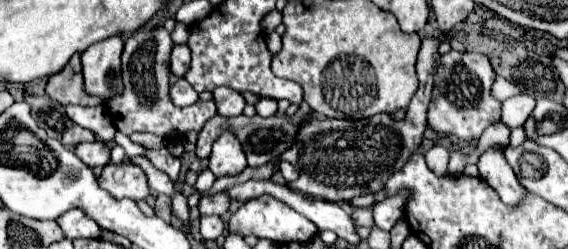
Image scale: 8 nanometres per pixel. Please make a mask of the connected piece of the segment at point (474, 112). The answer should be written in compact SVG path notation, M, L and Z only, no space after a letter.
M450 50L440 58L434 78L434 94L428 110L428 126L440 134L456 134L462 140L478 138L490 124L500 120L500 102L490 96L494 70L484 54Z

